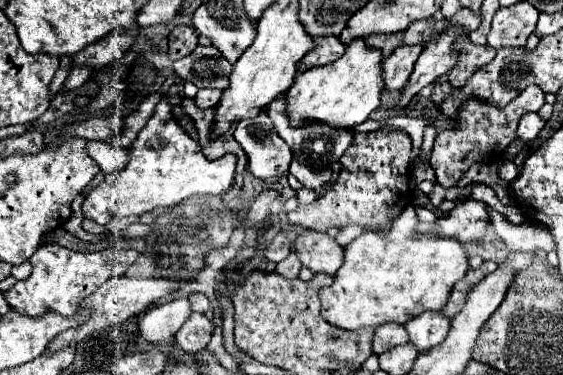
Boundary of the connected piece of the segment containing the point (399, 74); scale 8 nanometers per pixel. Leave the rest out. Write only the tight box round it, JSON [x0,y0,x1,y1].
[382,46,422,90]

